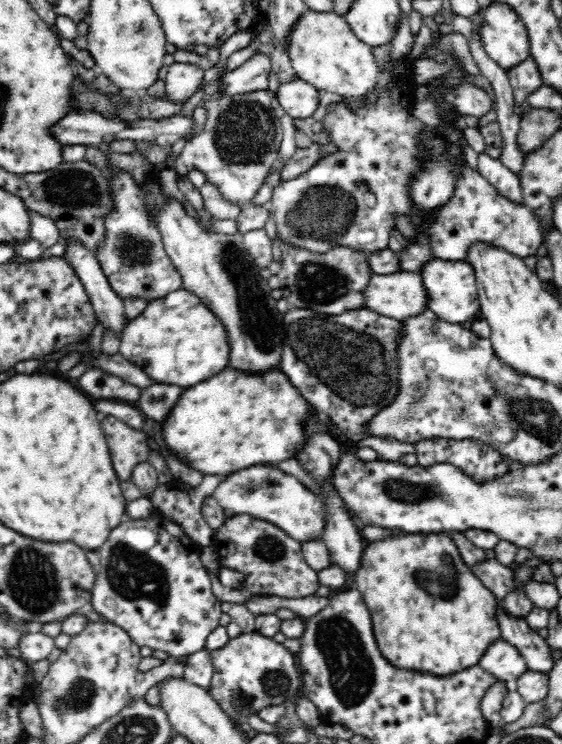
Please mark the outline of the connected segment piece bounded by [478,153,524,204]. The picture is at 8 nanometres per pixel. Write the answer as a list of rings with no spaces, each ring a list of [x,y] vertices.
[[[484,153],[478,156],[478,172],[492,183],[492,186],[504,198],[511,200],[516,204],[523,204],[522,185],[520,185],[520,177],[510,171],[501,162],[500,159],[490,158]]]

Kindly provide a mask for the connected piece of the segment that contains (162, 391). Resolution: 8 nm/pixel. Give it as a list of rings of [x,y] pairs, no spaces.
[[[154,384],[154,386],[142,390],[142,396],[136,402],[136,406],[150,420],[162,422],[168,416],[168,412],[174,408],[174,404],[180,398],[180,394],[182,394],[180,386]]]

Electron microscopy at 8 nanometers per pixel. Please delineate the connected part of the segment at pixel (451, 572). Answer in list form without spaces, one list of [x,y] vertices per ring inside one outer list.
[[[395,530],[387,538],[368,542],[354,582],[369,608],[378,649],[396,668],[431,672],[436,676],[462,672],[478,665],[484,652],[501,638],[497,619],[500,600],[470,571],[449,534]]]

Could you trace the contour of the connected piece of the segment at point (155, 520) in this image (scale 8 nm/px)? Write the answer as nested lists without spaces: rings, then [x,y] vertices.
[[[156,510],[148,519],[132,521],[127,518],[120,523],[108,536],[108,540],[102,548],[98,550],[100,555],[100,567],[96,571],[95,584],[92,589],[92,598],[90,598],[89,608],[95,610],[103,619],[103,622],[110,622],[122,627],[125,632],[131,637],[131,640],[138,646],[147,646],[152,651],[162,651],[169,655],[170,658],[188,657],[205,648],[206,640],[215,628],[219,625],[220,615],[223,613],[221,602],[212,593],[211,580],[209,572],[202,565],[200,552],[202,546],[194,543],[179,524],[170,521],[166,516]]]

